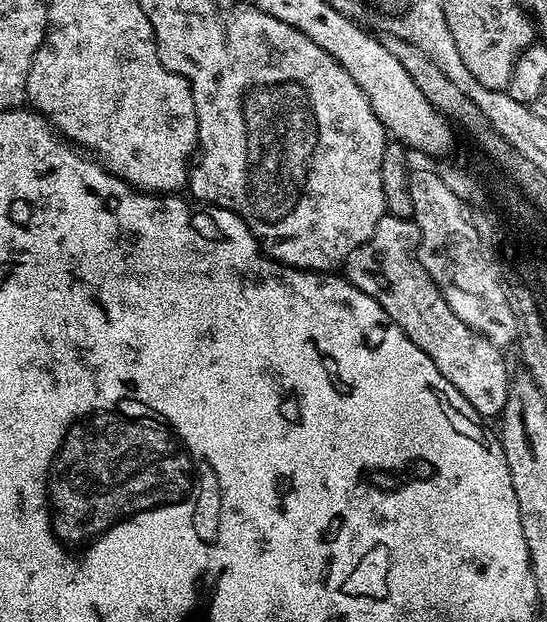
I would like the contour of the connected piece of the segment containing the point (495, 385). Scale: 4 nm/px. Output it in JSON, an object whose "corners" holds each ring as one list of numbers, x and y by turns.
{"corners":[[385,213,378,221,372,236,361,247,354,249,354,253,350,253,350,257,344,262,342,274,358,290,374,297,374,301,382,305,382,309,392,318,392,322,403,329,406,337,410,337,410,341,414,341,414,345,418,345,418,349,422,349,422,353,426,353,426,357,430,357,434,365,438,365,438,369,447,377,450,385,454,385,454,389,458,389,458,393,462,393,462,397,470,401,477,416,485,420,492,419,495,415,496,418,503,416,504,406,508,400,510,374,508,375,508,367,500,356,503,355,501,348,495,347,489,339,467,327,450,309,445,292,425,273,424,266,418,258,419,249,420,230,415,221,399,219]]}

